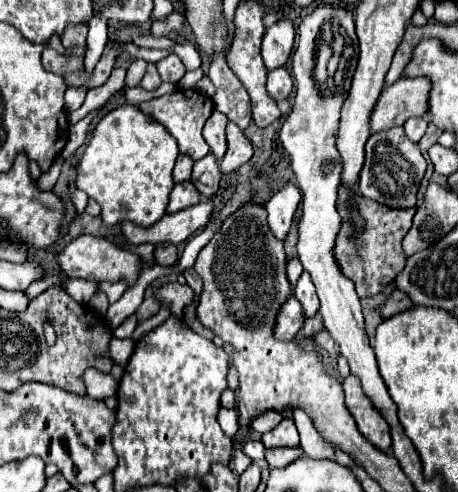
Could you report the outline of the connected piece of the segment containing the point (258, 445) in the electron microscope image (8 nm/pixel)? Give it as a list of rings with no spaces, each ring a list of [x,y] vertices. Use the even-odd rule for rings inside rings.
[[[246,441],[242,449],[244,449],[244,453],[246,453],[250,459],[254,459],[254,461],[256,461],[256,459],[264,459],[264,449],[266,449],[266,447],[264,447],[262,441]]]

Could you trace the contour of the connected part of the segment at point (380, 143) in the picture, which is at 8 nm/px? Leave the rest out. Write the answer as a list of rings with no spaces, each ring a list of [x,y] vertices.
[[[404,127],[386,129],[384,133],[372,133],[370,139],[366,141],[366,161],[360,173],[358,193],[382,205],[388,205],[390,209],[414,207],[424,171],[426,171],[426,159],[420,153],[420,145],[404,137]]]

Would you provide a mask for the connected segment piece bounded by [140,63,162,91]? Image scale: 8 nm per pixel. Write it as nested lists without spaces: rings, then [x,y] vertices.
[[[150,63],[148,65],[148,71],[146,71],[146,75],[144,75],[144,79],[140,81],[140,87],[144,87],[146,91],[154,91],[154,89],[158,89],[160,87],[160,75],[156,73],[156,65],[154,63]]]

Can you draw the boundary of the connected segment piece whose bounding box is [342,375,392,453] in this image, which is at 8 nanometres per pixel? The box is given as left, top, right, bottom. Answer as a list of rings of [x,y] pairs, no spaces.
[[[350,375],[344,379],[342,387],[344,387],[344,395],[346,395],[346,407],[352,413],[352,417],[356,419],[360,433],[380,451],[388,453],[392,447],[390,427],[384,421],[384,417],[372,407],[372,401],[366,399],[366,395],[362,393],[360,381],[354,375]]]

